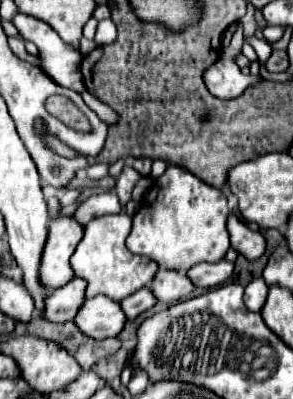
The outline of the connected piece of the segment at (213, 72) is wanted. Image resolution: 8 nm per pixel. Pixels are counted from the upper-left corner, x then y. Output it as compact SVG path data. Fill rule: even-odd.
M237 22L237 32L233 34L231 44L223 50L219 60L213 66L209 66L209 70L205 70L203 74L203 80L213 96L237 98L247 86L255 84L255 78L241 74L239 66L233 62L233 56L241 52L241 46L243 46L243 32L241 32L241 22Z

